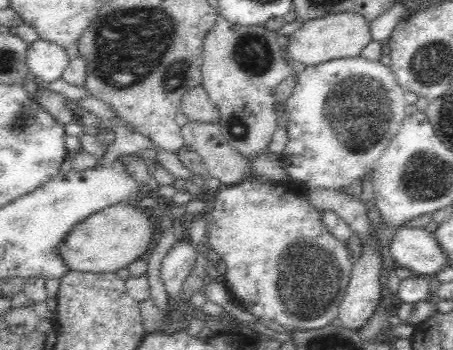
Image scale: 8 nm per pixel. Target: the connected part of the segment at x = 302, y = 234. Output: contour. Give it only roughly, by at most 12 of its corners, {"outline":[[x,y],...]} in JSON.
{"outline":[[294,182],[211,194],[206,247],[237,305],[338,317],[353,260]]}

